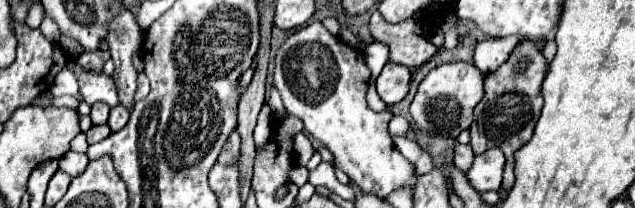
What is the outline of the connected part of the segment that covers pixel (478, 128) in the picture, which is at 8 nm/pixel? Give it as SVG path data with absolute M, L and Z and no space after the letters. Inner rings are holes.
M519 42L515 50L511 52L509 60L501 64L495 72L489 72L485 76L485 96L475 108L475 120L471 124L471 148L475 154L483 154L489 148L501 148L507 164L505 164L505 174L503 174L503 190L509 192L515 174L513 174L513 152L519 150L527 140L533 136L533 128L539 120L541 108L543 108L543 98L541 98L541 84L547 74L547 60L537 48L535 42ZM519 58L529 58L529 66L525 72L515 72L513 62L519 62Z

